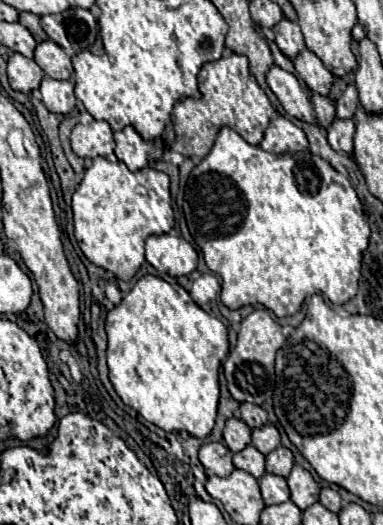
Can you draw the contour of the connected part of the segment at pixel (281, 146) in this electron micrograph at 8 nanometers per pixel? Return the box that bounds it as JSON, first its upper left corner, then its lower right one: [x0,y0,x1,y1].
[260,115,308,153]

